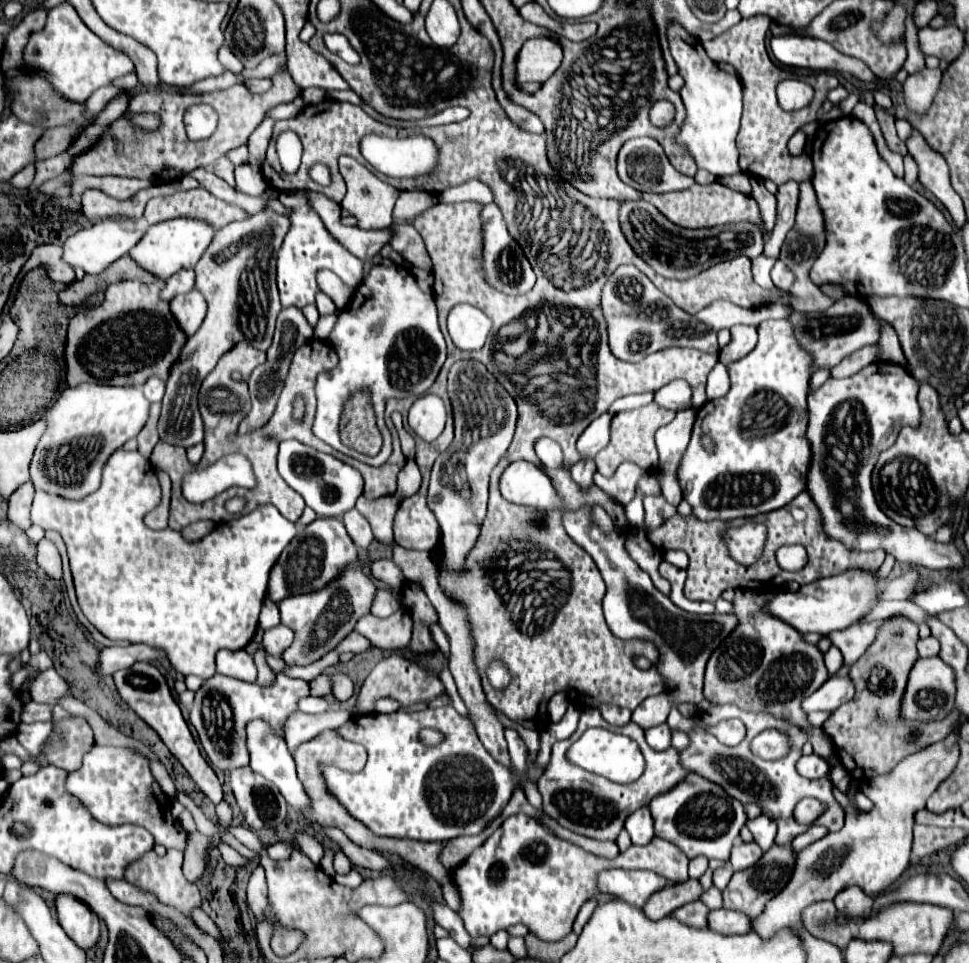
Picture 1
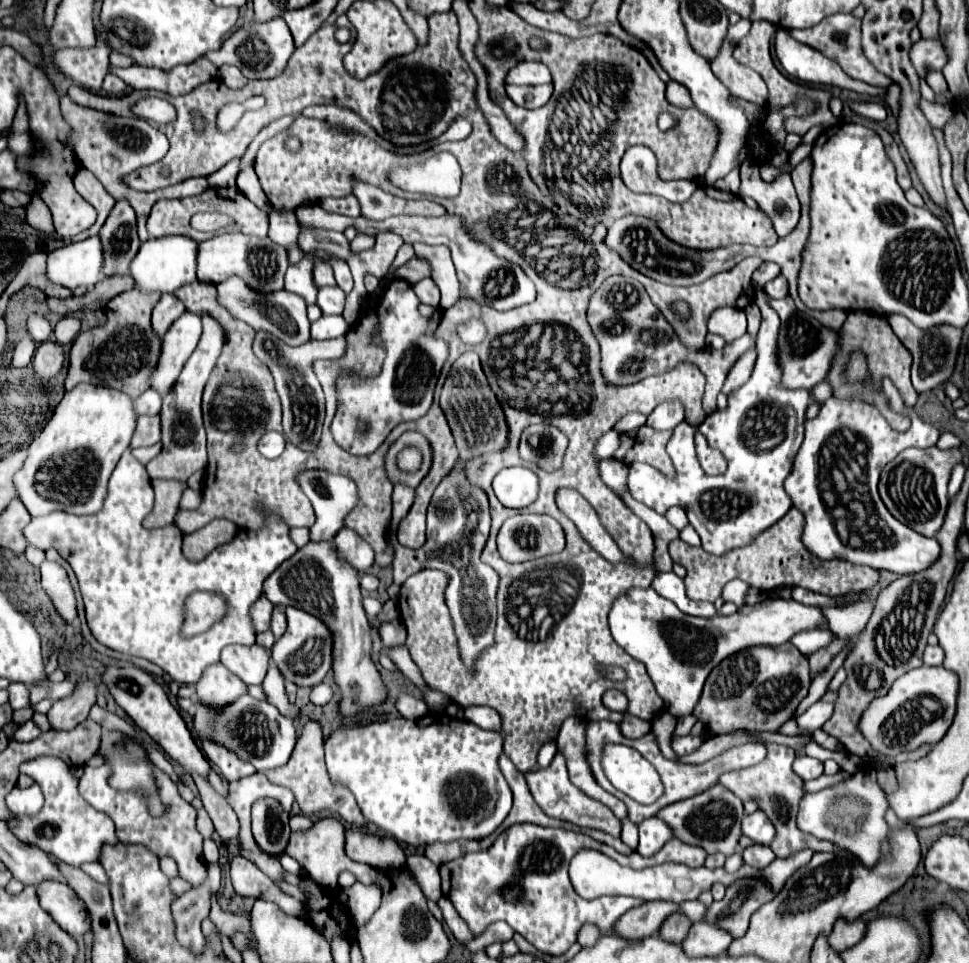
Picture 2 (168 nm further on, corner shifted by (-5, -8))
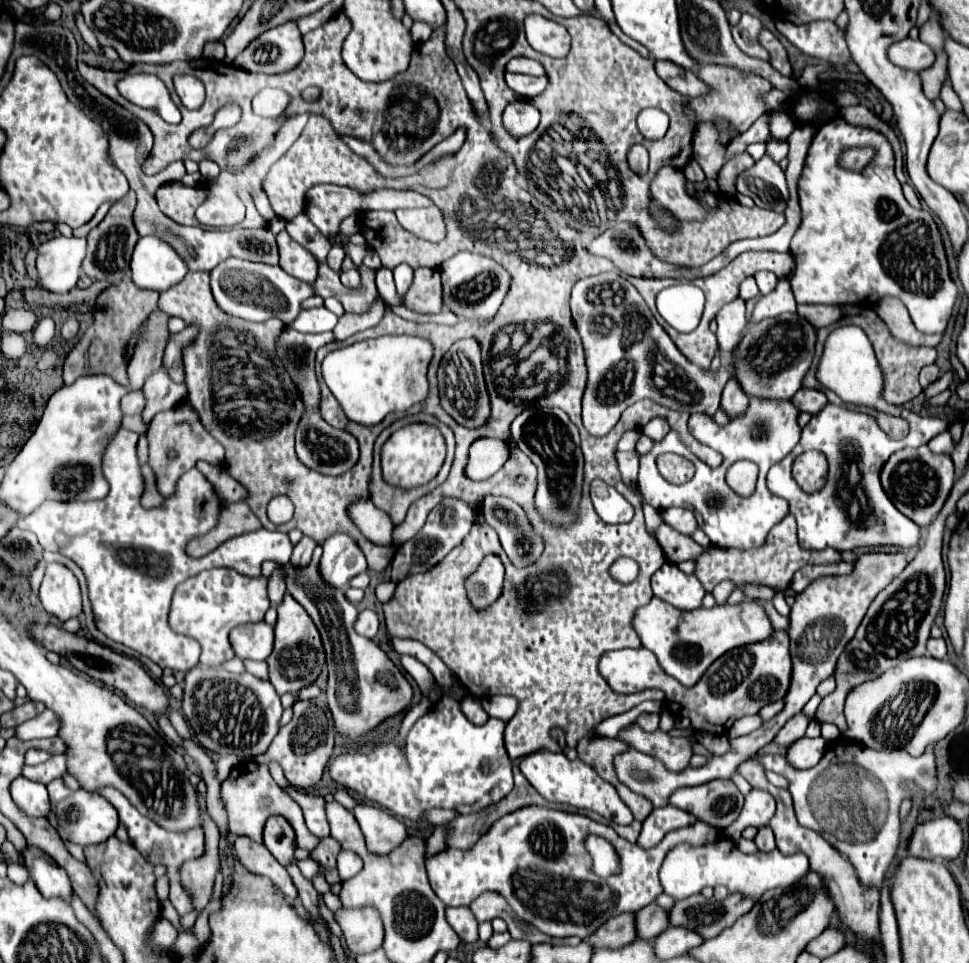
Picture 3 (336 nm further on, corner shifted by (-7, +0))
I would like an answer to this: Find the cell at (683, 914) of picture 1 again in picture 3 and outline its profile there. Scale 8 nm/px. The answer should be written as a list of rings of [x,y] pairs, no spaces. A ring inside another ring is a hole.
[[[651,904],[651,906],[645,906],[643,910],[635,912],[635,930],[637,930],[637,938],[655,938],[657,934],[661,934],[665,928],[669,926],[669,920],[667,920],[667,912],[657,906],[657,904]]]

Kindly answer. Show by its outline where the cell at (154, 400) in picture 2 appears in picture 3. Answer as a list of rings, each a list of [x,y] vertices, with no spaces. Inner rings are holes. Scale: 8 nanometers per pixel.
[[[127,392],[123,398],[121,398],[121,412],[123,416],[133,416],[133,414],[139,414],[145,406],[145,398],[143,398],[143,392]]]

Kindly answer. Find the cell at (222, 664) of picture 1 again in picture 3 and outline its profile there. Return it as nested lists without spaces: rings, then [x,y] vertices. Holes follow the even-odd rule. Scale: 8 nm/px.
[[[265,620],[253,624],[241,624],[233,628],[229,640],[235,654],[241,660],[245,658],[265,660],[273,650],[273,626],[269,626]]]

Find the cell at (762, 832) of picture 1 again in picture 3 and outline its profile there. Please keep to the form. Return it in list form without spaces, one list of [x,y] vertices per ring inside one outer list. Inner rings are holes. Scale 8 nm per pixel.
[[[753,788],[745,796],[745,806],[743,806],[739,818],[727,830],[723,830],[723,834],[731,840],[739,840],[741,832],[747,826],[755,826],[755,828],[767,826],[773,814],[775,814],[775,798],[769,792]]]

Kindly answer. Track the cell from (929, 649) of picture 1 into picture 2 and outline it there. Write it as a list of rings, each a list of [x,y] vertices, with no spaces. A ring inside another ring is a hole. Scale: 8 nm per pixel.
[[[939,644],[925,648],[925,654],[923,654],[925,666],[941,666],[943,658],[945,658],[945,652],[943,652],[943,648]]]

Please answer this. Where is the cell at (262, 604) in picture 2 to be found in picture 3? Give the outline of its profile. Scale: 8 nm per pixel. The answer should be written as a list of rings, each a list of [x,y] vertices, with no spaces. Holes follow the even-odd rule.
[[[227,568],[207,570],[181,582],[175,588],[171,608],[173,612],[169,612],[169,624],[173,626],[173,630],[187,634],[201,644],[201,664],[219,666],[223,660],[235,656],[229,644],[229,632],[239,624],[247,624],[249,620],[261,620],[269,610],[267,578],[247,578],[237,570]]]

